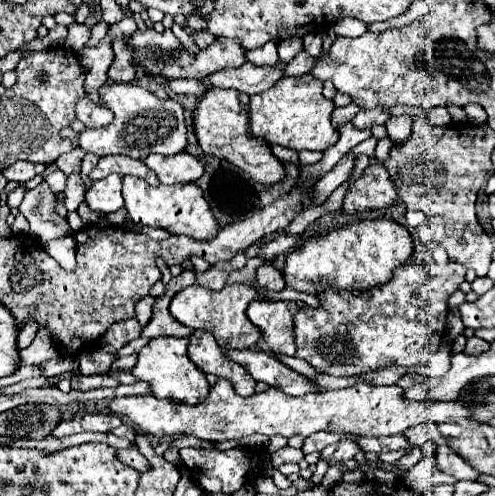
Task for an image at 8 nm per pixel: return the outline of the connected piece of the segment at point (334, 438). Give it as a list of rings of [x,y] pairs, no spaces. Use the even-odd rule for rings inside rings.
[[[313,433],[311,437],[307,437],[307,439],[305,439],[305,445],[301,447],[301,451],[303,451],[305,455],[309,455],[309,453],[321,451],[321,449],[325,449],[327,445],[337,443],[337,441],[341,441],[341,439],[357,441],[359,437],[355,437],[353,433]]]

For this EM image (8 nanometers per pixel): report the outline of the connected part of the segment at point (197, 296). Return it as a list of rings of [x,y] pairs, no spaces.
[[[191,285],[173,297],[169,311],[179,323],[191,329],[211,331],[219,345],[227,349],[247,349],[259,341],[259,329],[255,329],[247,317],[247,307],[253,299],[257,299],[257,291],[247,285],[225,285],[221,291],[211,291],[203,285]]]

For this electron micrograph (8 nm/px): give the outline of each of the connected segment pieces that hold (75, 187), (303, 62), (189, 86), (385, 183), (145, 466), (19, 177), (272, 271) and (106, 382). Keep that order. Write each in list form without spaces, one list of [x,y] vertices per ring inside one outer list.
[[[79,173],[69,175],[67,187],[65,187],[65,195],[67,195],[65,207],[69,211],[75,211],[81,205],[81,197],[85,197],[85,183],[83,183],[83,179],[81,179]]]
[[[302,49],[288,62],[285,69],[285,76],[301,77],[301,75],[305,75],[311,69],[311,65],[313,65],[313,57]]]
[[[171,79],[167,81],[167,85],[173,93],[185,93],[195,97],[201,97],[205,91],[209,91],[209,85],[203,85],[201,79]]]
[[[373,161],[361,179],[351,183],[345,201],[343,201],[343,211],[351,217],[361,211],[373,211],[373,209],[387,209],[395,203],[397,193],[395,185],[387,173],[387,169]]]
[[[131,445],[131,451],[127,451],[127,449],[115,449],[115,451],[117,451],[119,459],[121,459],[125,465],[131,465],[133,469],[137,469],[137,471],[141,471],[141,473],[146,473],[151,469],[149,461],[139,453],[137,445]]]
[[[17,161],[13,163],[11,167],[3,169],[3,175],[9,179],[9,181],[19,181],[19,183],[25,183],[29,181],[31,177],[43,173],[45,165],[35,165],[35,163],[29,163],[29,161]]]
[[[261,265],[257,269],[257,283],[265,289],[273,289],[273,291],[281,291],[285,287],[283,275],[281,271],[277,271],[273,265]]]
[[[75,375],[71,379],[71,387],[81,391],[99,389],[99,387],[115,387],[115,385],[119,385],[119,381],[111,375]]]

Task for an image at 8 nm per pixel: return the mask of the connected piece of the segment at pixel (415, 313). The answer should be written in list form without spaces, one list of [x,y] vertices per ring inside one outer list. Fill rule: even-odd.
[[[450,261],[447,267],[441,267],[436,262],[415,265],[409,263],[395,269],[395,275],[387,285],[375,287],[371,291],[351,293],[351,291],[327,289],[317,295],[321,299],[319,309],[305,307],[295,315],[295,345],[297,345],[295,355],[299,359],[305,359],[319,371],[335,377],[361,375],[365,371],[383,369],[387,365],[403,365],[403,367],[427,365],[429,359],[437,353],[439,345],[443,343],[447,331],[447,315],[449,315],[447,301],[451,293],[455,293],[465,281],[466,271],[466,267],[455,261]]]

